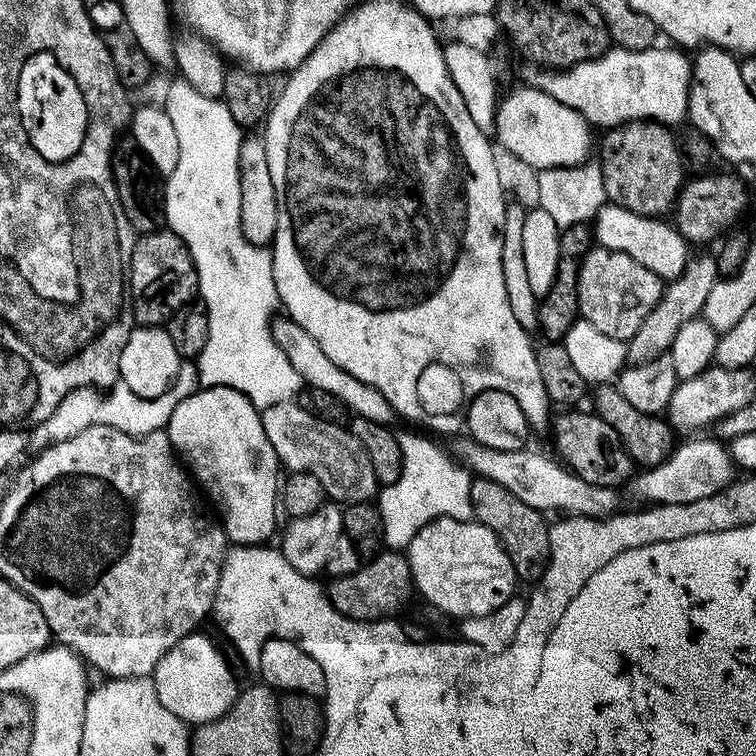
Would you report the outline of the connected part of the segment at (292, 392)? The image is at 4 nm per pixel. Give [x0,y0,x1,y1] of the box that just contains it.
[162,78,304,412]

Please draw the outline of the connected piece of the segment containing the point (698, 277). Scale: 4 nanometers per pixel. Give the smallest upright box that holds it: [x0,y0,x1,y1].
[626,255,718,366]

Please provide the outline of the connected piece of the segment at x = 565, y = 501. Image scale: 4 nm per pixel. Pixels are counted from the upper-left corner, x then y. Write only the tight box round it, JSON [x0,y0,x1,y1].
[454,439,621,517]

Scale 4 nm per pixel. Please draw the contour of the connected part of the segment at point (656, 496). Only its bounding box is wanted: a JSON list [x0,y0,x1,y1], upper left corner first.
[630,438,738,506]

